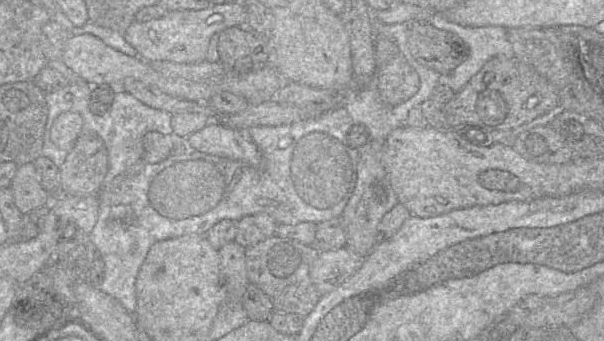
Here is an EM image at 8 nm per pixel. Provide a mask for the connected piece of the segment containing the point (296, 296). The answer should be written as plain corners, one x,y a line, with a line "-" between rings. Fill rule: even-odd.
272,236
245,248
249,282
270,298
274,312
294,313
306,317
318,303
321,294
310,278
310,268
320,251
297,240

